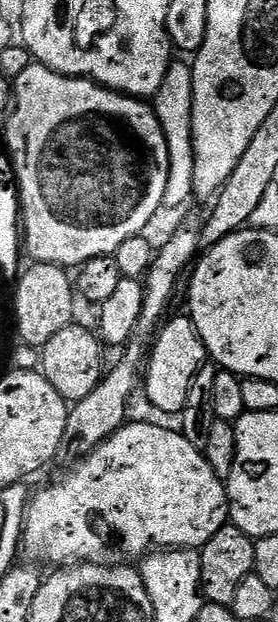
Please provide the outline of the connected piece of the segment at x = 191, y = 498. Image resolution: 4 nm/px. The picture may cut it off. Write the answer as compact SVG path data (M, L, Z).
M124 424L108 440L101 442L89 455L64 472L67 473L56 484L30 497L27 516L23 519L22 547L29 555L40 556L55 564L51 566L84 562L118 564L121 560L119 548L125 555L136 558L156 550L199 550L229 520L224 477L216 474L207 457L183 436L182 431L175 429L174 432L159 424Z

